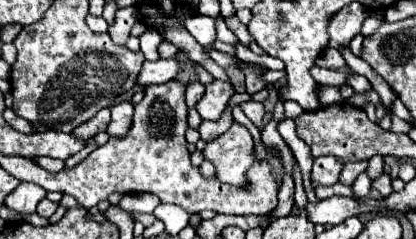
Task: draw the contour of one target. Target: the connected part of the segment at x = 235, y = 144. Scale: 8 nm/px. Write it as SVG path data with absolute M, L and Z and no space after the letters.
M233 123L227 133L205 145L203 157L215 165L221 183L241 189L249 183L245 173L253 165L253 137L243 125Z

